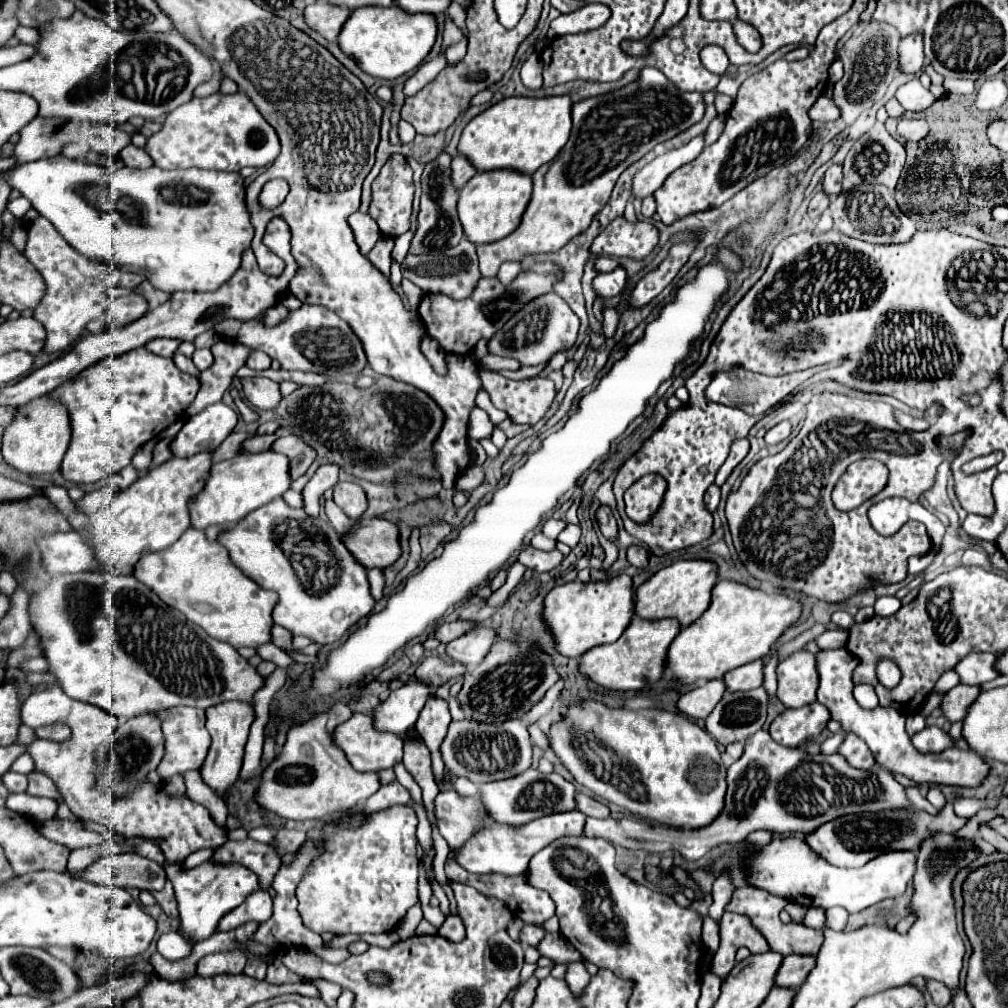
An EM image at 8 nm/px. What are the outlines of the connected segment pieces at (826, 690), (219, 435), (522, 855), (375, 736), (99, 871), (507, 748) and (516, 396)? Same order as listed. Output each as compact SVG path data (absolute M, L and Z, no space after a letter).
M841 648L841 650L821 650L817 656L817 672L819 672L819 690L817 700L829 710L833 720L839 720L843 730L849 730L865 740L869 750L873 752L879 766L909 776L917 784L949 784L949 786L965 786L965 788L977 788L985 776L989 774L989 764L977 756L971 750L961 748L947 748L939 754L921 754L913 748L911 740L905 734L905 716L897 712L895 708L861 708L853 696L854 683L851 680L857 658Z
M223 402L211 404L195 416L187 418L187 422L183 424L169 448L177 458L213 452L233 432L235 424L237 414L229 406L225 406Z
M561 812L537 818L529 824L523 824L521 828L511 828L505 824L491 822L487 828L477 832L473 840L469 840L457 854L457 862L475 874L487 874L487 872L501 872L501 874L519 874L527 870L529 860L545 848L545 844L551 844L557 840L557 836L583 836L585 834L585 814L575 812Z
M353 714L345 724L335 730L335 744L343 748L349 764L357 772L381 772L387 768L395 768L403 760L403 740L397 734L379 734L371 726L371 716Z
M127 852L117 856L105 856L93 862L85 872L81 872L83 880L91 880L107 886L121 888L137 888L137 890L163 890L167 874L165 868L149 858Z
M531 714L521 720L509 720L501 726L489 726L489 724L477 724L473 720L461 720L451 722L447 738L441 744L441 756L445 766L455 776L465 776L475 784L495 782L503 778L511 778L515 774L521 774L531 766L531 736L529 726L537 722L539 716Z
M479 370L477 374L481 376L481 388L487 390L491 402L505 410L517 424L537 424L555 398L555 386L549 378L507 380L501 374L485 370Z

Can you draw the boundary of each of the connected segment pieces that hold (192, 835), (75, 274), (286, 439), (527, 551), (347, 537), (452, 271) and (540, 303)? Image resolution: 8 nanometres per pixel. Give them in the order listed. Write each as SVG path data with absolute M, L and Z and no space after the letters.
M37 684L37 692L33 692L21 706L21 720L23 724L27 726L49 726L49 724L65 724L71 728L71 740L67 742L51 742L51 740L35 740L27 746L27 752L33 756L35 760L35 770L49 776L57 790L61 792L63 800L67 802L67 806L71 808L71 812L83 820L97 820L101 824L105 824L109 830L117 832L117 834L123 834L125 838L133 838L133 836L141 836L141 838L147 838L147 840L157 840L165 858L171 860L171 862L179 862L183 858L187 858L191 852L199 850L199 848L219 848L227 836L225 836L225 830L219 828L211 816L209 816L209 810L197 802L193 802L191 798L183 796L183 798L169 798L163 790L155 790L149 782L139 786L133 794L127 794L123 798L115 798L113 794L103 794L97 790L95 782L97 782L97 764L93 760L93 754L97 750L97 746L105 740L109 740L109 736L115 732L117 728L117 720L113 716L109 716L105 710L97 708L97 706L91 706L91 704L85 704L85 702L79 702L79 700L73 700L69 698L61 686L57 684Z
M39 216L33 226L29 226L27 246L25 246L25 258L41 272L43 282L47 286L45 296L41 298L41 304L35 308L35 318L45 326L47 340L45 340L45 352L65 352L75 340L81 338L85 326L91 320L97 320L101 312L107 308L109 298L107 290L115 286L123 286L127 290L133 290L139 286L145 278L133 272L123 272L115 268L113 264L105 262L93 262L79 254L75 248L71 248L63 236L53 228L49 220Z
M281 436L273 442L273 446L269 450L281 452L289 458L289 474L291 480L297 480L299 476L305 474L305 470L311 466L311 462L315 460L315 450L311 446L307 446L301 438L297 436Z
M531 546L523 548L519 554L519 562L527 568L531 568L533 572L549 572L553 568L557 568L563 560L563 554L559 550L551 550L551 552L541 552L535 550Z
M371 518L359 526L353 526L343 534L341 540L353 558L367 570L387 568L401 554L397 526L379 518Z
M463 238L455 248L453 252L445 252L445 256L437 254L419 254L419 256L413 256L413 254L407 254L405 262L401 264L401 272L405 278L409 278L411 282L415 282L419 288L423 288L425 294L433 292L433 294L445 294L445 296L451 296L455 300L463 300L467 298L473 288L477 286L479 278L481 278L481 272L479 272L479 264L477 264L477 254L475 254L475 244L471 244L467 238Z
M549 292L545 296L537 296L525 304L507 324L489 340L489 352L497 356L511 356L517 358L523 366L539 366L549 362L557 352L569 352L577 340L579 320L573 310L557 296Z

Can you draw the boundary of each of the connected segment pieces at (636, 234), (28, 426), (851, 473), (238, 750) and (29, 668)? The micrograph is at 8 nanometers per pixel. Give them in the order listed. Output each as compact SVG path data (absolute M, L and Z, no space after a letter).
M623 216L609 222L607 228L593 240L591 254L613 254L633 260L643 260L659 244L659 230L643 220L637 224L627 222Z
M35 398L23 406L23 410L13 418L13 422L5 428L3 434L3 458L9 466L17 468L19 472L39 476L39 474L53 474L61 468L63 454L67 450L71 438L67 410L53 402L51 398Z
M879 460L853 462L833 488L833 504L837 510L853 510L875 496L887 484L887 467Z
M237 700L207 708L207 730L209 730L213 742L211 742L211 748L209 748L205 762L201 766L201 776L203 776L203 782L209 788L213 788L219 798L225 798L227 788L239 778L243 748L247 744L249 726L253 720L255 720L255 708L251 704L241 704Z
M41 656L33 658L33 660L25 660L25 664L21 664L23 672L47 672L47 660L43 660Z

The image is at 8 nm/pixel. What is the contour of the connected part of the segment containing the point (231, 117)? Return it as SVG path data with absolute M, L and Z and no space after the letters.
M215 92L207 98L191 98L175 108L163 128L147 138L145 152L153 164L163 170L173 168L213 168L225 172L239 172L243 166L267 166L279 154L279 138L275 130L263 120L259 110L243 94Z

